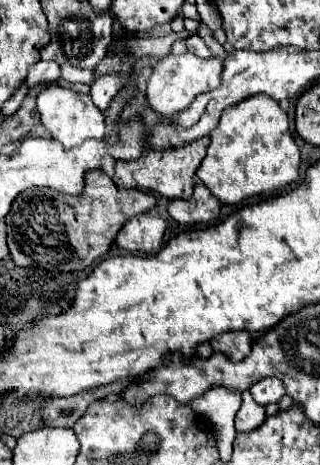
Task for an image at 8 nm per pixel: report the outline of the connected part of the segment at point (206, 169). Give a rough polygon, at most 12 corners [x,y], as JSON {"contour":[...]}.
{"contour":[[263,94],[211,130],[197,178],[221,204],[299,178],[287,114]]}

